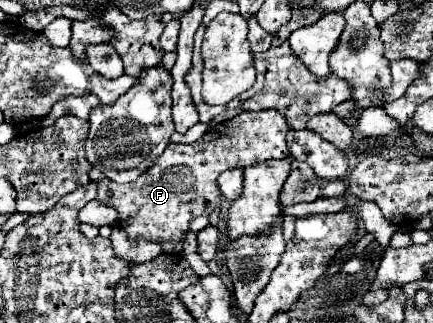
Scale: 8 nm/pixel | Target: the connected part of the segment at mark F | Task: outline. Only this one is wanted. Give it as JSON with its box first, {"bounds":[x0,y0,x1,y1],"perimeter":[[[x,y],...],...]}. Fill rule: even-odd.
{"bounds":[91,111,289,254],"perimeter":[[[243,111],[243,113],[235,115],[233,119],[211,125],[211,129],[197,143],[189,143],[189,145],[173,145],[171,143],[171,145],[167,145],[167,149],[151,165],[151,169],[141,173],[139,179],[133,181],[133,183],[119,185],[119,183],[103,177],[103,173],[99,173],[97,169],[91,171],[91,181],[95,181],[99,185],[97,199],[119,211],[117,223],[129,233],[131,239],[141,235],[149,241],[158,242],[164,253],[169,254],[174,250],[181,250],[183,236],[189,229],[189,221],[193,217],[209,215],[215,207],[219,207],[221,193],[219,193],[219,187],[217,187],[217,177],[231,167],[243,169],[243,167],[263,163],[263,161],[269,161],[269,159],[285,159],[287,153],[289,153],[287,143],[285,143],[287,131],[289,131],[289,125],[287,125],[285,117],[281,117],[281,113],[275,113],[275,111]]]}

